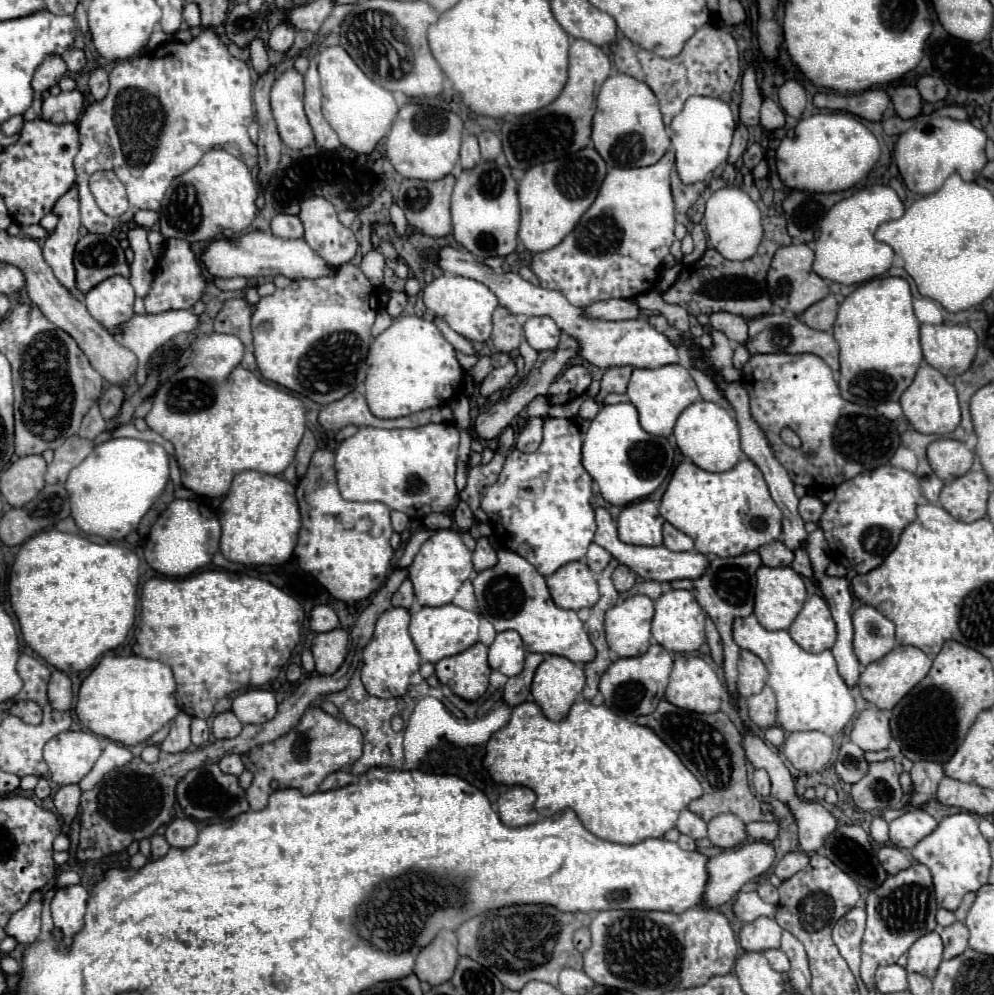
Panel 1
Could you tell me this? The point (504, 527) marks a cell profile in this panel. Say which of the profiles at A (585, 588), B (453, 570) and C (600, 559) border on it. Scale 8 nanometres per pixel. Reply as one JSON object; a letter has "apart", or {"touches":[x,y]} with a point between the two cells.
{"A":{"touches":[563,565]},"B":"apart","C":{"touches":[587,550]}}

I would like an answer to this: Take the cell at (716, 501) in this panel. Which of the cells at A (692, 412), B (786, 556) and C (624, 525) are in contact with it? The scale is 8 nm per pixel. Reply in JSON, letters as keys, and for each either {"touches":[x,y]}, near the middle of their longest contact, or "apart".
{"A":{"touches":[712,471]},"B":{"touches":[768,543]},"C":{"touches":[661,512]}}

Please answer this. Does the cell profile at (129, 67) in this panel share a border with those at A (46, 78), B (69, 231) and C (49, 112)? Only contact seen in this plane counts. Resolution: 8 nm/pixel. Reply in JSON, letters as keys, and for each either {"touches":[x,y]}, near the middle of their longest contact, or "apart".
{"A":"apart","B":{"touches":[78,198]},"C":{"touches":[82,112]}}

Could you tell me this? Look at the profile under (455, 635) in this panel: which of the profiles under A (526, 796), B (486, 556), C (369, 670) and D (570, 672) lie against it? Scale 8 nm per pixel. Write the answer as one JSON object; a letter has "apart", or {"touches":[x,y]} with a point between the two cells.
{"A":"apart","B":"apart","C":{"touches":[412,639]},"D":"apart"}

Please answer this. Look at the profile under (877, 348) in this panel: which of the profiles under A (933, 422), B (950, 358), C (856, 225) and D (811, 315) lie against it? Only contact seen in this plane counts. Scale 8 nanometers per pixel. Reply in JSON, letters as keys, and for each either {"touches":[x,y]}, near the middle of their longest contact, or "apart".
{"A":{"touches":[911,382]},"B":{"touches":[919,339]},"C":{"touches":[870,279]},"D":{"touches":[836,315]}}

